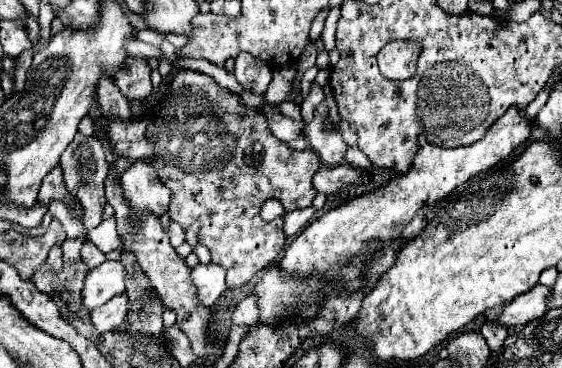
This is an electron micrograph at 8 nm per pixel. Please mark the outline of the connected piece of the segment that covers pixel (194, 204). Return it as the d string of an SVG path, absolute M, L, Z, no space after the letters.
M175 70L169 78L169 92L165 92L159 100L155 114L129 120L115 118L109 122L107 136L119 156L129 156L131 162L145 160L157 170L161 182L165 182L165 186L171 190L169 216L173 222L181 224L185 230L193 222L201 224L197 232L199 242L209 248L211 262L227 270L229 290L249 284L265 266L275 264L285 248L287 238L283 234L283 216L265 222L259 214L265 200L277 198L283 204L285 214L289 214L295 208L311 206L313 198L317 196L311 178L321 166L321 158L317 158L317 154L313 154L309 148L293 150L279 138L273 138L263 112L247 108L239 94L221 88L211 76L201 72Z

